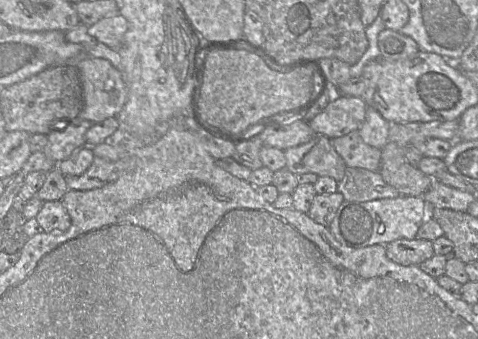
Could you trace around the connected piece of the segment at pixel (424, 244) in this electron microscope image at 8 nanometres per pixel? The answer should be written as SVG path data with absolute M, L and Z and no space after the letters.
M397 239L384 245L386 256L403 265L420 265L434 255L432 241L426 239Z

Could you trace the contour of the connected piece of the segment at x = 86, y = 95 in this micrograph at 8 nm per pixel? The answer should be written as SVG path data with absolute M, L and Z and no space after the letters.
M82 56L75 61L64 64L74 64L80 75L84 104L78 117L96 123L109 117L117 117L127 99L127 87L122 72L108 60Z

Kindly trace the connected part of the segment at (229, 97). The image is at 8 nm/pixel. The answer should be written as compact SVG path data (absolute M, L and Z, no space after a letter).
M212 50L205 59L195 97L202 118L226 131L237 132L248 126L266 122L270 117L287 111L299 112L315 97L315 74L310 67L283 72L269 66L259 55L246 50Z

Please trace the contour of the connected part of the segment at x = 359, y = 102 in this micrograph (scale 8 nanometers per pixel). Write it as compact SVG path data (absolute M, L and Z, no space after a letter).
M336 95L308 124L315 135L333 139L357 131L366 112L367 105L362 98Z

